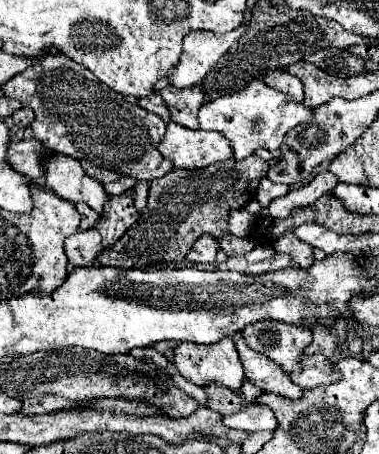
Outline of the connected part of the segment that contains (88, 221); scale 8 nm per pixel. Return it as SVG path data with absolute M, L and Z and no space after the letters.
M77 203L77 211L81 215L81 229L95 227L95 223L99 219L99 213L95 213L89 205L83 205L83 203Z

